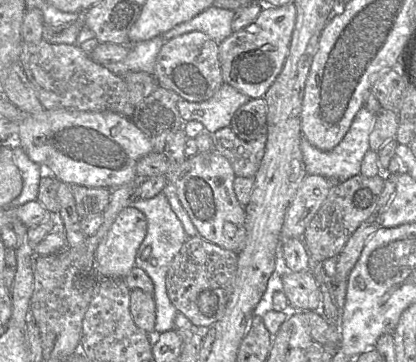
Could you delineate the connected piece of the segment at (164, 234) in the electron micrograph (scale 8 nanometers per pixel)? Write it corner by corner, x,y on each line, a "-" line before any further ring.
163,192
151,199
137,199
131,202
130,207
140,210
147,219
147,234
138,249
135,266
142,269
153,281
156,322
154,333
152,334
159,335
173,329
175,316
179,312
170,301
166,280
173,259
189,237

